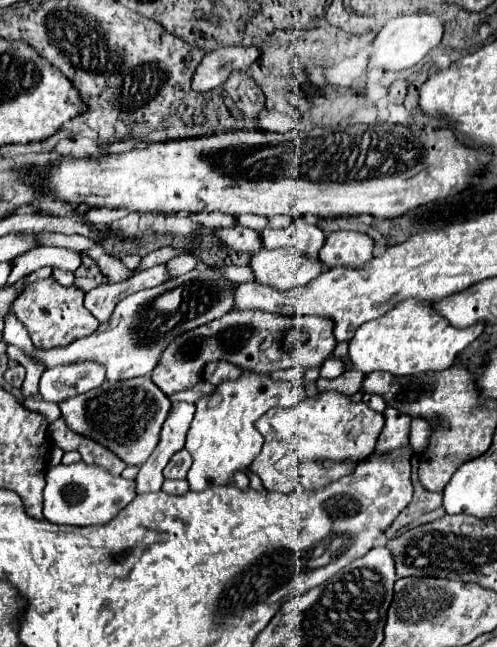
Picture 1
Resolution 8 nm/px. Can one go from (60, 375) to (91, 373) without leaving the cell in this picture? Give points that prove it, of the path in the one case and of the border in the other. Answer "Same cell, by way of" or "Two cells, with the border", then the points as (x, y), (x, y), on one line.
Same cell, by way of (79, 368)

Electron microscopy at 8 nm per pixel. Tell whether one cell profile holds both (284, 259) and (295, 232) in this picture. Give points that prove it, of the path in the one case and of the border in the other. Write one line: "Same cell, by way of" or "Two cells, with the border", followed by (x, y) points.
Two cells, with the border (262, 249), (295, 249), (297, 252), (303, 253), (305, 256), (307, 256), (307, 258), (310, 258), (312, 261), (319, 261)

